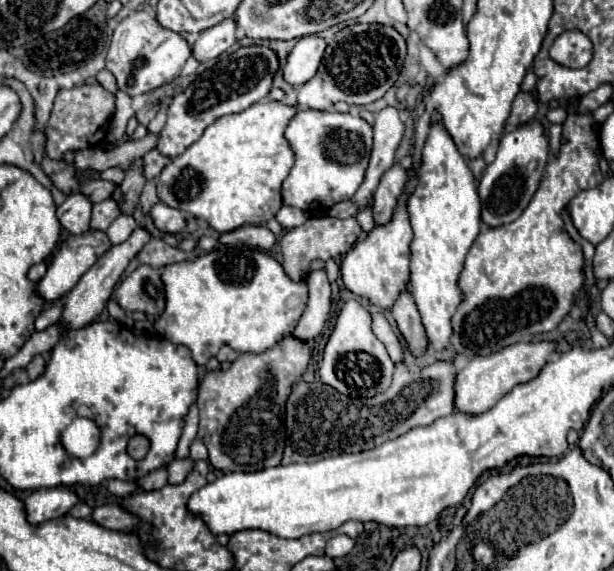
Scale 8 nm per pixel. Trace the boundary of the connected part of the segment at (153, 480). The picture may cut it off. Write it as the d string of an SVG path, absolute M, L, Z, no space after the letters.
M160 468L160 470L156 470L156 472L152 472L152 474L144 476L144 478L140 478L138 484L142 486L142 490L156 490L156 488L162 488L166 484L166 478L168 478L166 470Z

